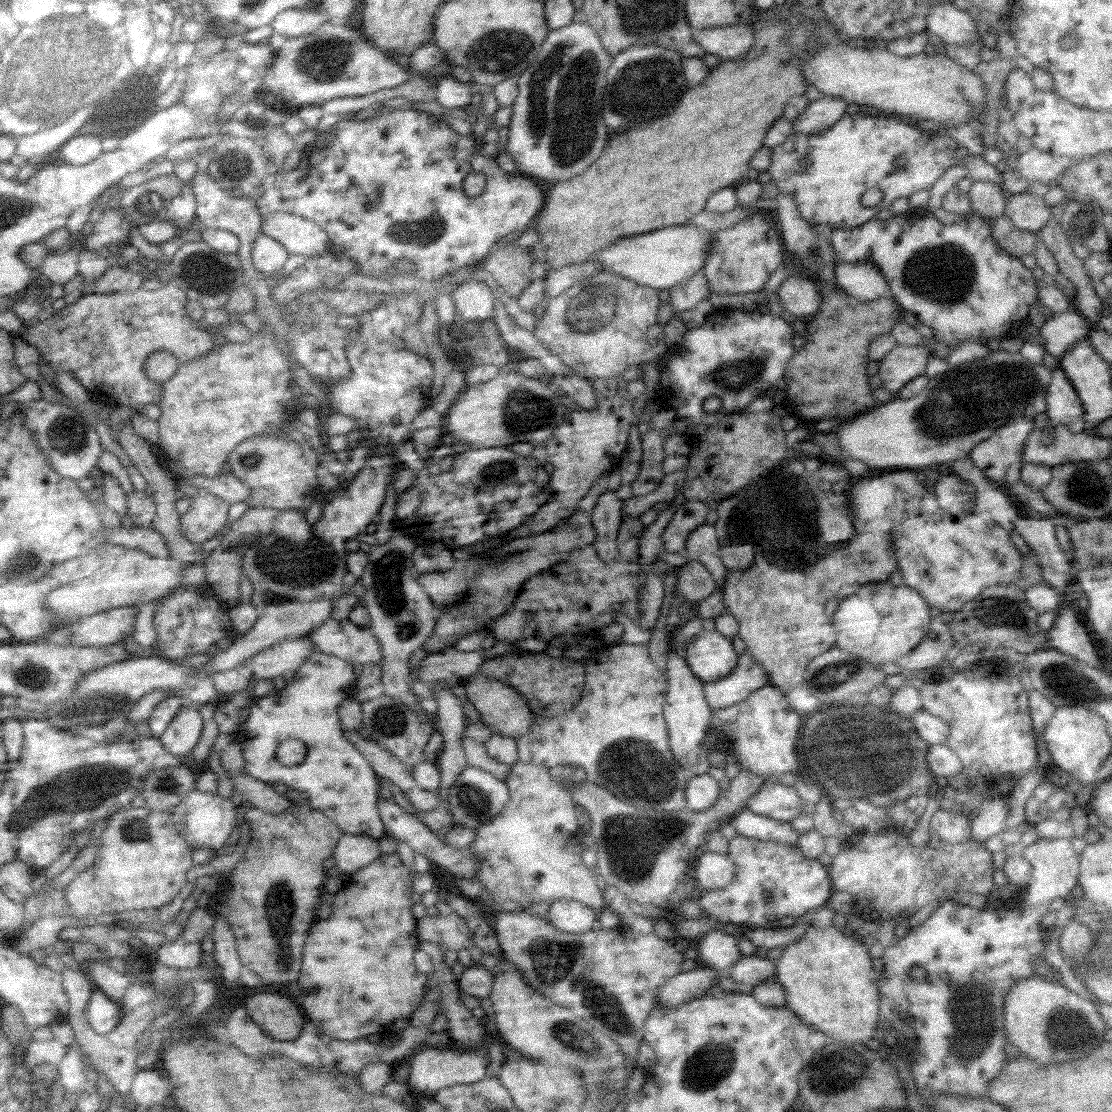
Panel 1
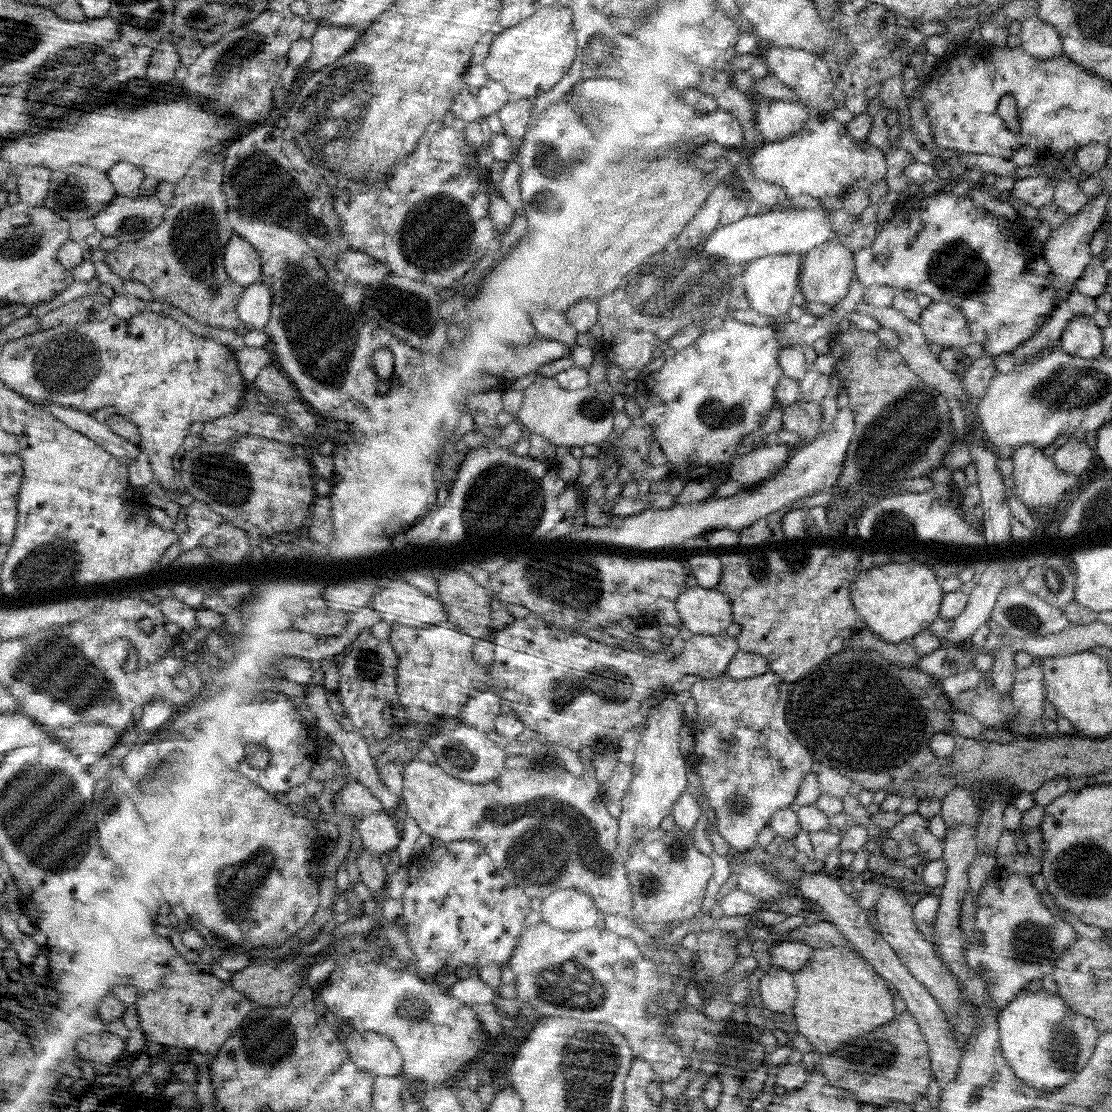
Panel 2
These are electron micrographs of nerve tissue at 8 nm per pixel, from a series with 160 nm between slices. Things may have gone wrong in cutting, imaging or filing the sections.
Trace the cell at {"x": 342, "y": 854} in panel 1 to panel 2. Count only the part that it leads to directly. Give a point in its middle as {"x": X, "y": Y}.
{"x": 379, "y": 833}

